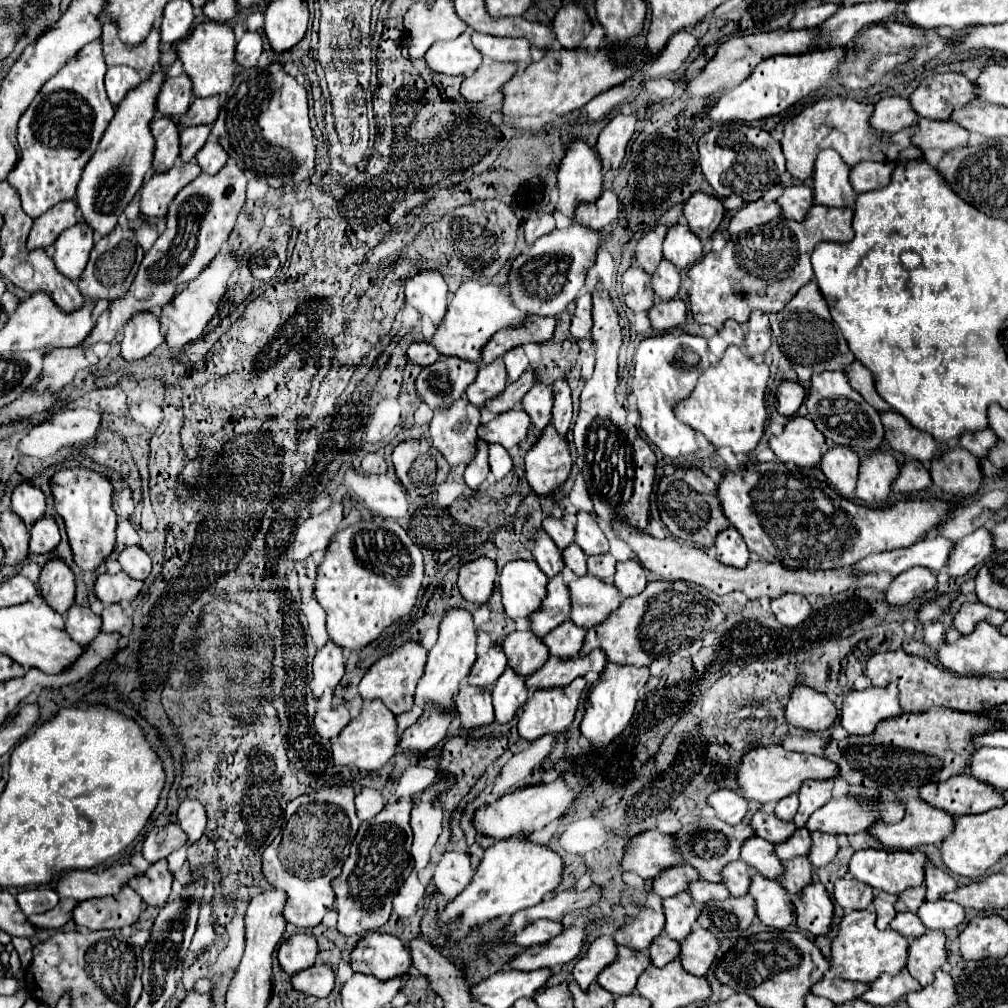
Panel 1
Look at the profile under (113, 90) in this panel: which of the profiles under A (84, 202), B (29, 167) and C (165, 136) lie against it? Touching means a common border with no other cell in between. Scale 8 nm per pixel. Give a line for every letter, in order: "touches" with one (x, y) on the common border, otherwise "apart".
A: touches (127, 92)
B: touches (105, 88)
C: apart

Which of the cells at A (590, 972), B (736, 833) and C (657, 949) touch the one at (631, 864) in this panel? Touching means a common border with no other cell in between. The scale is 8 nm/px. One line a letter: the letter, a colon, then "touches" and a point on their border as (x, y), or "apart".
A: apart
B: touches (676, 850)
C: apart

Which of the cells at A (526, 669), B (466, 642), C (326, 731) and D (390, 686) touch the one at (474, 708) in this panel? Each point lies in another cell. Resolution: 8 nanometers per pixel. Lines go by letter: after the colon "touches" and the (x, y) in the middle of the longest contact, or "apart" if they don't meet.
A: apart
B: touches (457, 692)
C: apart
D: apart

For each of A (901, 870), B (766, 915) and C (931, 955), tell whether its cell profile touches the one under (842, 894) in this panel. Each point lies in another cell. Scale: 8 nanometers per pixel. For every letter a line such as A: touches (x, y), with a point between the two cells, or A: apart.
A: touches (864, 883)
B: apart
C: apart

